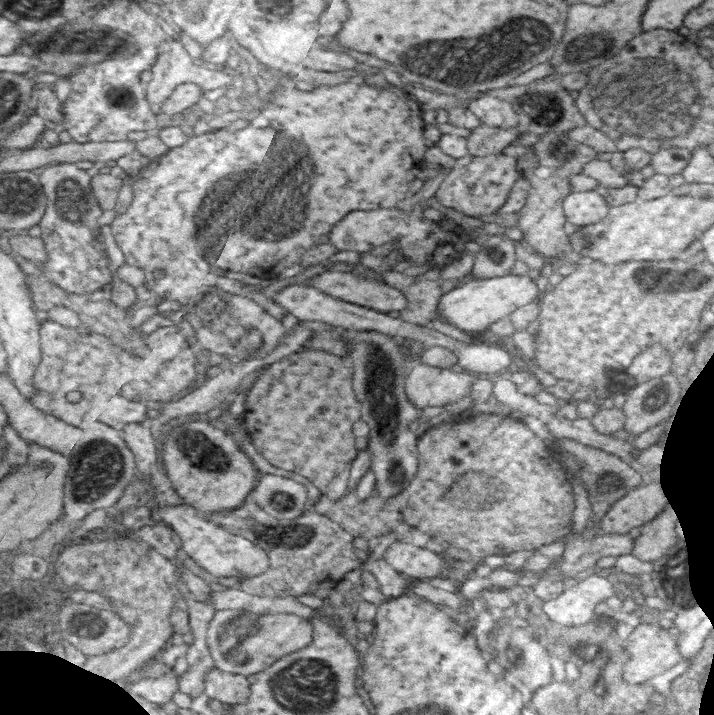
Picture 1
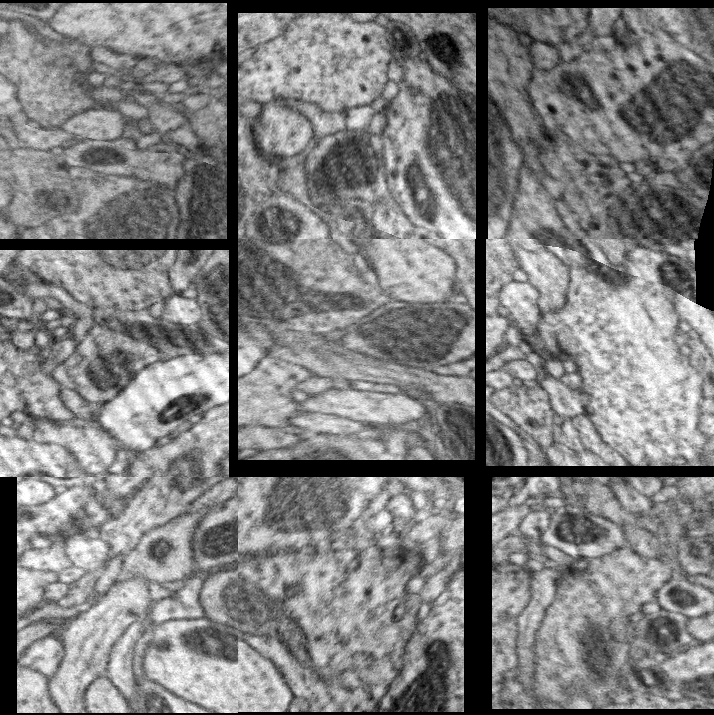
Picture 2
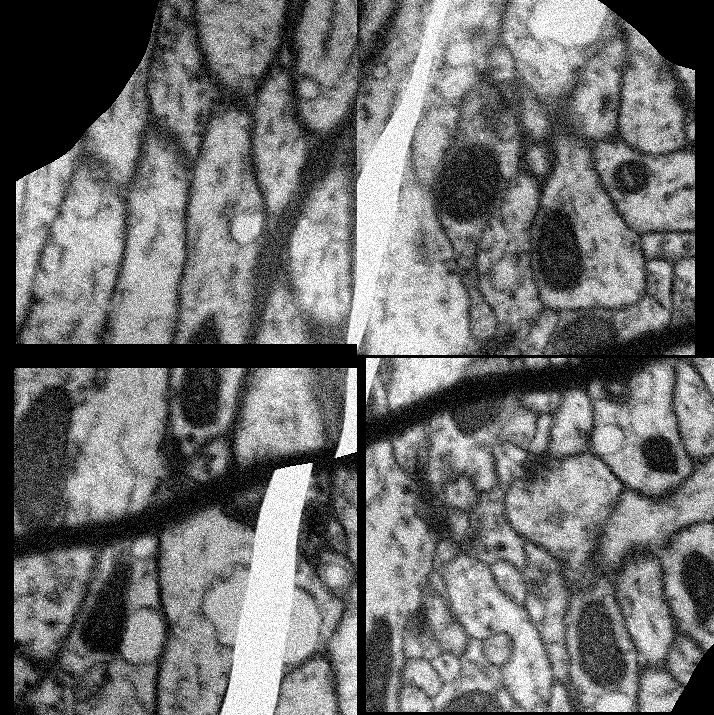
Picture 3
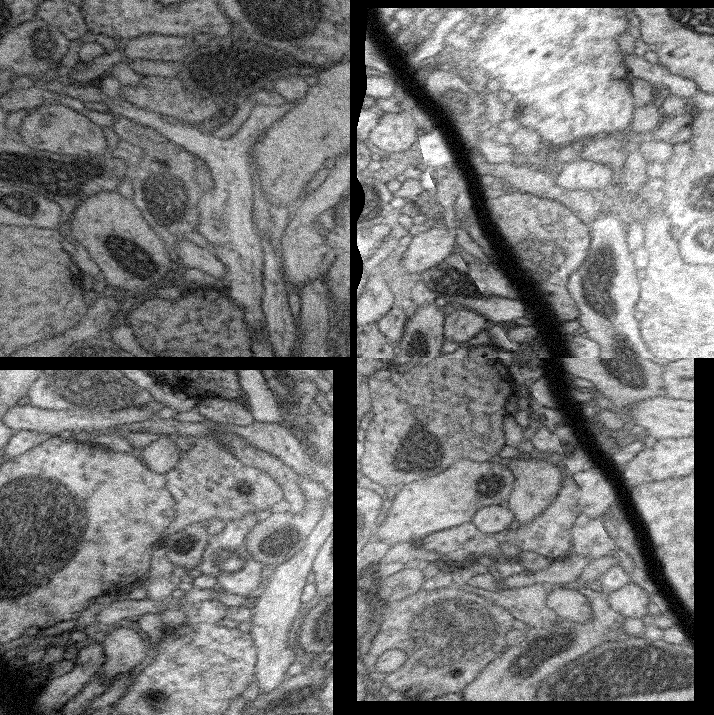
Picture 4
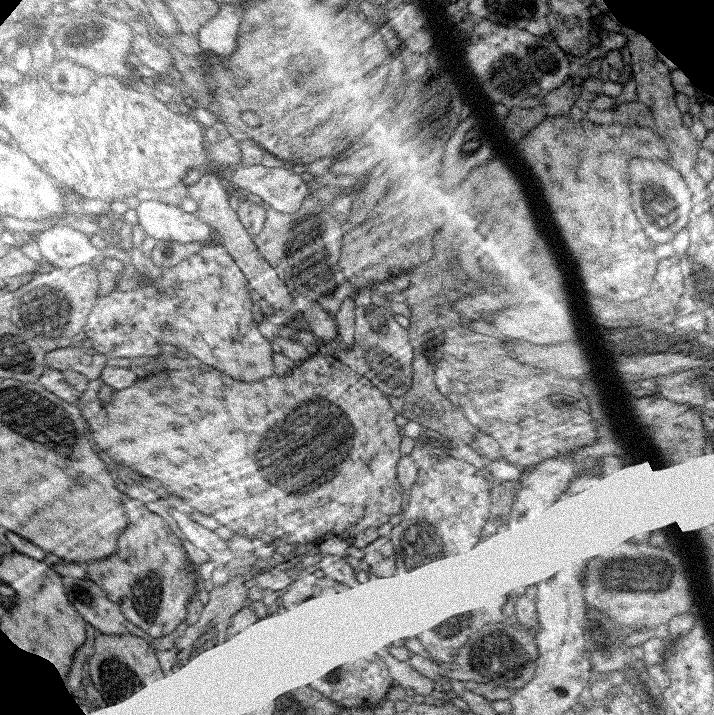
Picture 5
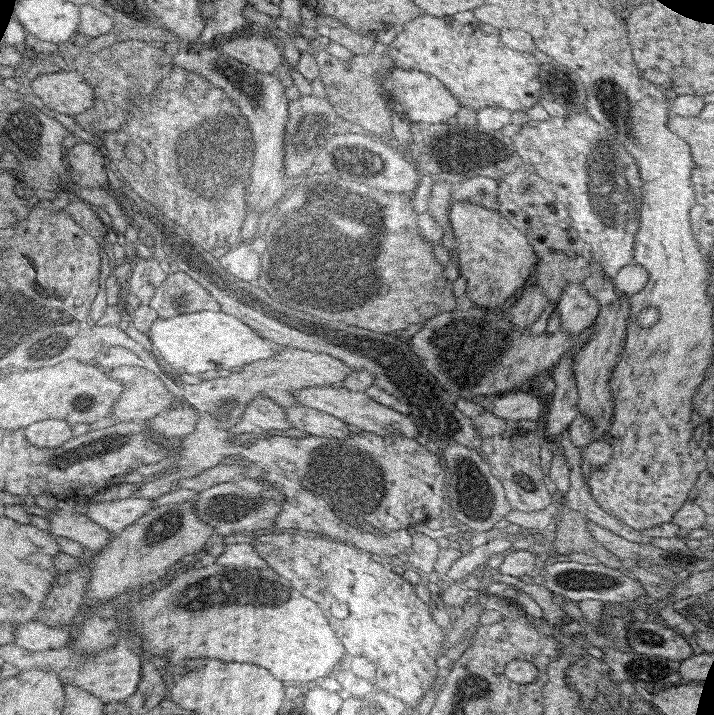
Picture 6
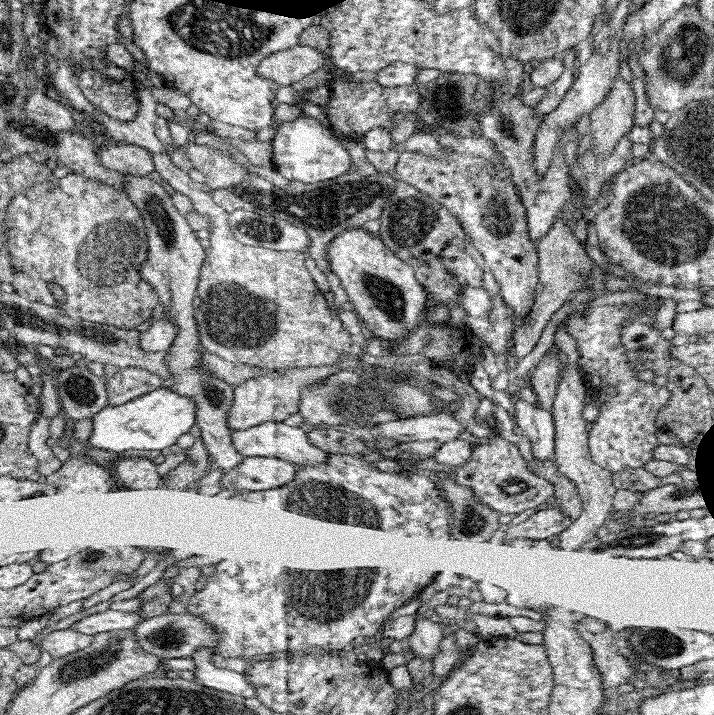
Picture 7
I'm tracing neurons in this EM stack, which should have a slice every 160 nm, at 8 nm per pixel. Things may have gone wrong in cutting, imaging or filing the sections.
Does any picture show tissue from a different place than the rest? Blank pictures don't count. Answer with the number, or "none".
3

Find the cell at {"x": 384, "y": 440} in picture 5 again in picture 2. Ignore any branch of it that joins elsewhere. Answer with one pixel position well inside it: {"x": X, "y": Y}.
{"x": 310, "y": 493}

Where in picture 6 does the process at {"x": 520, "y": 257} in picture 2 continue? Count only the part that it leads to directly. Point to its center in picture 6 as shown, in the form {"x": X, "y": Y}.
{"x": 596, "y": 363}

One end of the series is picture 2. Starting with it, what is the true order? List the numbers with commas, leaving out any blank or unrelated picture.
2, 6, 7, 4, 1, 5

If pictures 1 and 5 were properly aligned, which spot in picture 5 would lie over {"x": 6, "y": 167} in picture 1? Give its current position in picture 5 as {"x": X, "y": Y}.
{"x": 485, "y": 689}

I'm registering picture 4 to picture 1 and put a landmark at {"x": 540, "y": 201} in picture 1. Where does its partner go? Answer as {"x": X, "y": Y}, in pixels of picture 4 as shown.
{"x": 529, "y": 522}

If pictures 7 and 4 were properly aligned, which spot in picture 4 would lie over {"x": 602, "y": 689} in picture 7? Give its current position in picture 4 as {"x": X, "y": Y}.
{"x": 300, "y": 676}

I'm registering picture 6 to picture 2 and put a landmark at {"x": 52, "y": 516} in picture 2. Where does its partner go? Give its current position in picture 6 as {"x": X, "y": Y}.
{"x": 66, "y": 466}

